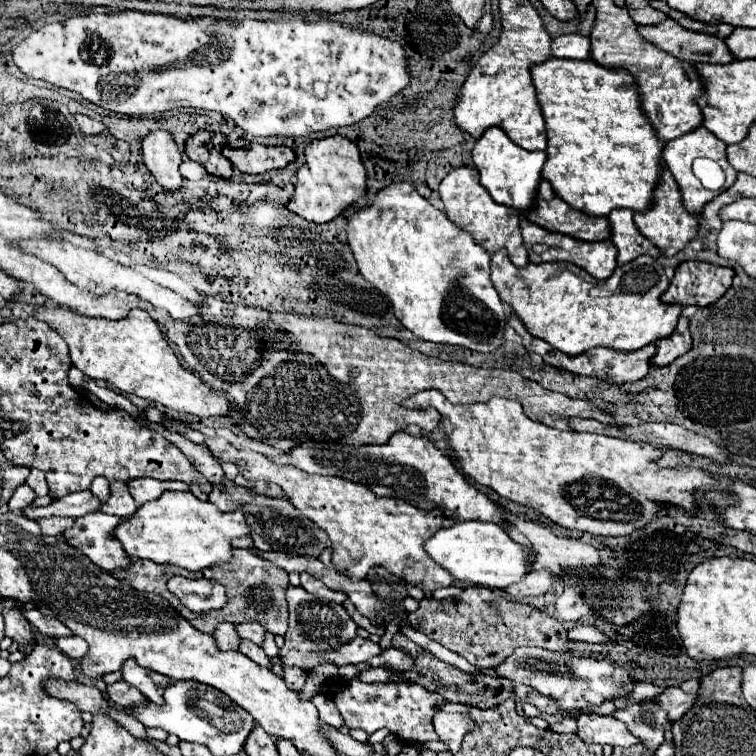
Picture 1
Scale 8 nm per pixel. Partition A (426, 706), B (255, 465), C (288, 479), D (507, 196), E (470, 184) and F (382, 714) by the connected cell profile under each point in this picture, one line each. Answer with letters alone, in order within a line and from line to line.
A F
B C
D
E

